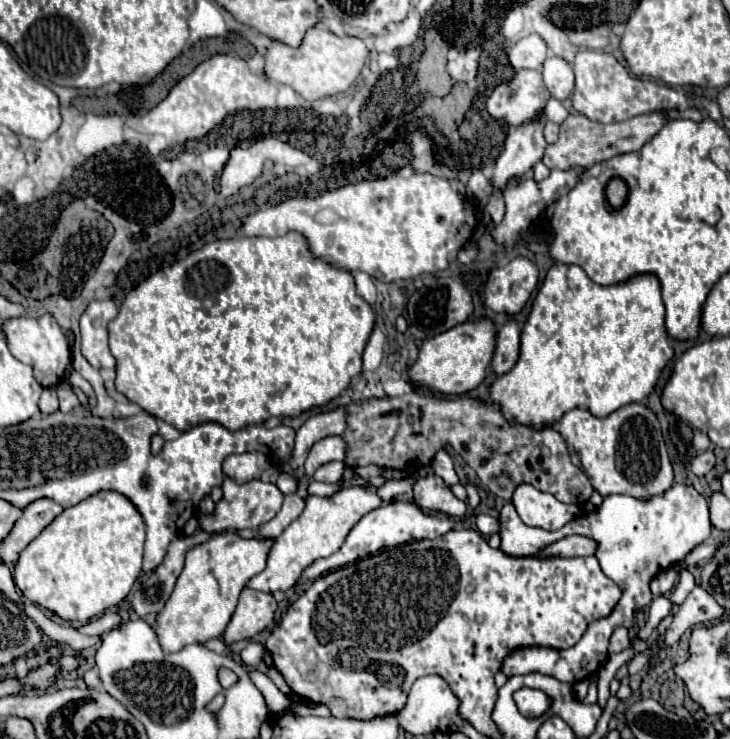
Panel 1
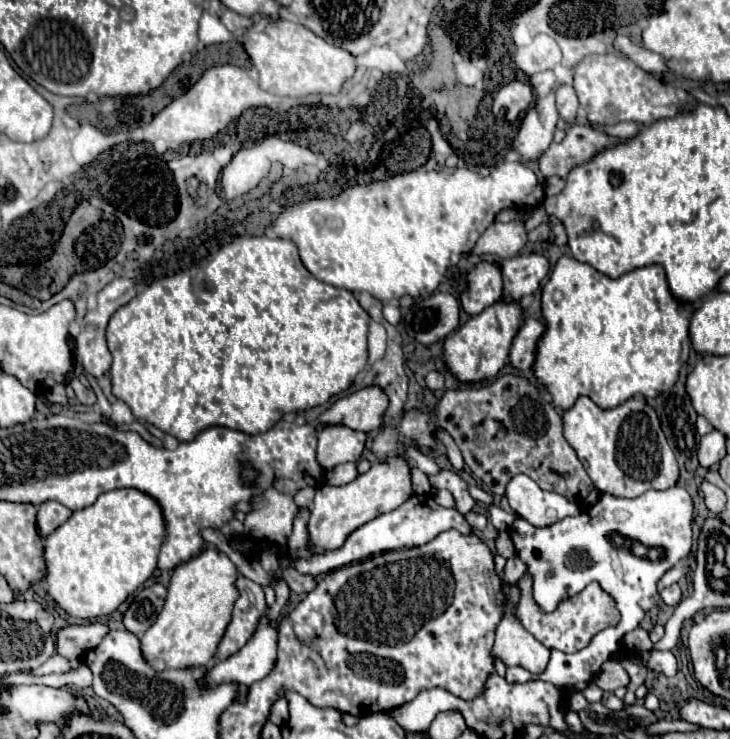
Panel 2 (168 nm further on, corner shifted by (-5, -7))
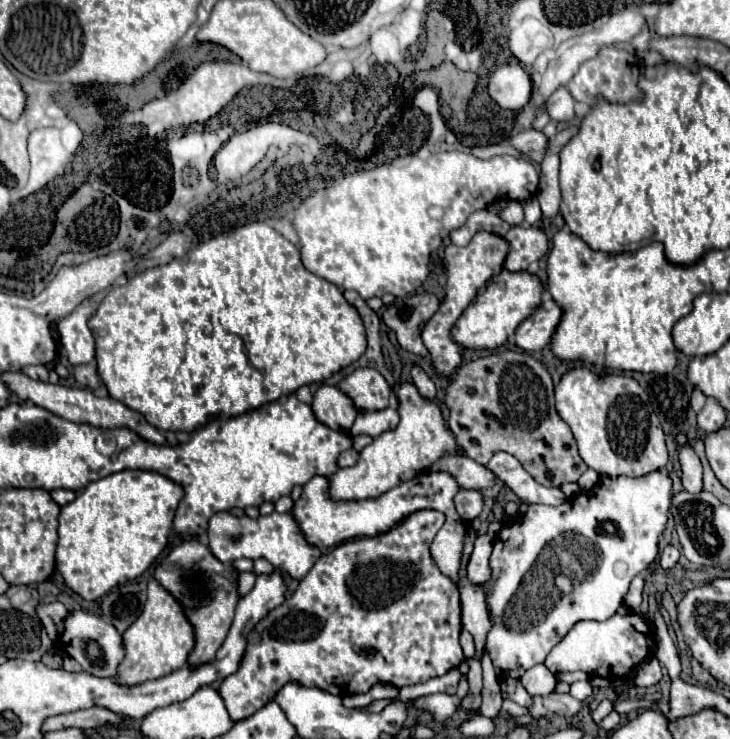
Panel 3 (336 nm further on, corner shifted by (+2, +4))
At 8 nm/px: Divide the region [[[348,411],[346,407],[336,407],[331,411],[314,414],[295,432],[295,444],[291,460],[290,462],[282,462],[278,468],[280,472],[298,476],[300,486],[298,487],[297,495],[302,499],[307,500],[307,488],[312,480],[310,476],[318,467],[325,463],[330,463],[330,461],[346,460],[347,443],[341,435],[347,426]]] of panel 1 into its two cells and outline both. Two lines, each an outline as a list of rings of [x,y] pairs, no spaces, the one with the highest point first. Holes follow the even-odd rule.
[[[336,407],[331,411],[314,414],[295,432],[294,450],[290,462],[282,462],[280,472],[298,476],[300,486],[297,495],[307,500],[307,488],[312,477],[305,472],[305,461],[310,448],[316,441],[329,435],[342,435],[347,426],[346,407]]]
[[[329,435],[320,441],[316,441],[310,448],[305,461],[305,472],[312,475],[313,472],[330,461],[346,460],[346,440],[341,435]]]

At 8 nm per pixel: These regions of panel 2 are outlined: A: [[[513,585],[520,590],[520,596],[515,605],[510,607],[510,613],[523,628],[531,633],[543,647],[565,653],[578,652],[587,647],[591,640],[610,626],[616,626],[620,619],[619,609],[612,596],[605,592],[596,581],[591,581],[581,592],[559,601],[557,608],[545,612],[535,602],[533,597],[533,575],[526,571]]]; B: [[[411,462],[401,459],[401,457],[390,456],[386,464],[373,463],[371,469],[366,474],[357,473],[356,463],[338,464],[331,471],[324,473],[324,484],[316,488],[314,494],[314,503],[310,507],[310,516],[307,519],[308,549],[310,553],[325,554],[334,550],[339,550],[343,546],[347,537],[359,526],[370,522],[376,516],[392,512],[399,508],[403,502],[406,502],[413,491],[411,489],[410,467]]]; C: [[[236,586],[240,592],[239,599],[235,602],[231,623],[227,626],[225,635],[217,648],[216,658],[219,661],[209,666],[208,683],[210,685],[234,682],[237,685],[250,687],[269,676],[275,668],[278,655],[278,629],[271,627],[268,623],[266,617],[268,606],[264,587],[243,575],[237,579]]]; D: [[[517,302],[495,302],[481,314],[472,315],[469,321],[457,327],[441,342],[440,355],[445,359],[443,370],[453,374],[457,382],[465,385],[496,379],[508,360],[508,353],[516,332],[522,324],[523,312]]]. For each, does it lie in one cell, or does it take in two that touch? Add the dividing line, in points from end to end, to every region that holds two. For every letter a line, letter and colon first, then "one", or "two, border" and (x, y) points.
A: one
B: two, border (358, 475), (342, 485), (324, 483)
C: two, border (265, 615), (258, 622), (254, 634), (237, 651), (219, 661)
D: one

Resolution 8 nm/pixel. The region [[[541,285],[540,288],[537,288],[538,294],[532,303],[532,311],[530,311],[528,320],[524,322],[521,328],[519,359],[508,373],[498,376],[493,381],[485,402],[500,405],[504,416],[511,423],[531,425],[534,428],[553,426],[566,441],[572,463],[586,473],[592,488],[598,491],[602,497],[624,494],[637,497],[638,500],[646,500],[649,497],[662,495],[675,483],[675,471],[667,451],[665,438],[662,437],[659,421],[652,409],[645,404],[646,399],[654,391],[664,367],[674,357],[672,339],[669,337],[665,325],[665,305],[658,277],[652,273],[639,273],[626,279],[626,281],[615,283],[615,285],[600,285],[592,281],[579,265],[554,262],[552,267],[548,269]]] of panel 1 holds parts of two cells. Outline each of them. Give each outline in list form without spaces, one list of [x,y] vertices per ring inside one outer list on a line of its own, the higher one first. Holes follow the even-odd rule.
[[[554,262],[552,267],[548,269],[542,286],[537,288],[537,295],[534,298],[532,307],[527,318],[521,328],[521,347],[519,359],[508,371],[508,373],[498,376],[491,388],[485,402],[496,403],[500,405],[501,411],[504,412],[506,419],[511,423],[521,425],[531,425],[534,428],[542,428],[544,426],[553,426],[555,421],[562,418],[567,411],[571,411],[575,407],[588,409],[595,417],[606,417],[616,409],[621,409],[628,403],[637,403],[646,401],[650,394],[654,391],[664,367],[674,357],[674,349],[671,345],[672,339],[669,337],[665,325],[665,305],[661,295],[661,283],[658,277],[652,273],[639,273],[626,281],[615,283],[615,285],[600,285],[592,281],[579,265],[568,263]]]
[[[643,402],[628,403],[606,417],[595,417],[588,409],[575,407],[553,423],[554,429],[562,435],[572,463],[586,473],[592,488],[602,497],[624,494],[646,500],[662,495],[675,483],[675,471],[662,437],[659,421],[655,413]]]

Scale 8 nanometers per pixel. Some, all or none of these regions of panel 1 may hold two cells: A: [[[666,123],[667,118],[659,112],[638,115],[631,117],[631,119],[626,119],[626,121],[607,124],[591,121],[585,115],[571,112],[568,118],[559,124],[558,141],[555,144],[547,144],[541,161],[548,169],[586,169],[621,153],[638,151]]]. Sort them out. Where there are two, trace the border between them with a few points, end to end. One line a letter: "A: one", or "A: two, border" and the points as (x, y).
A: one

